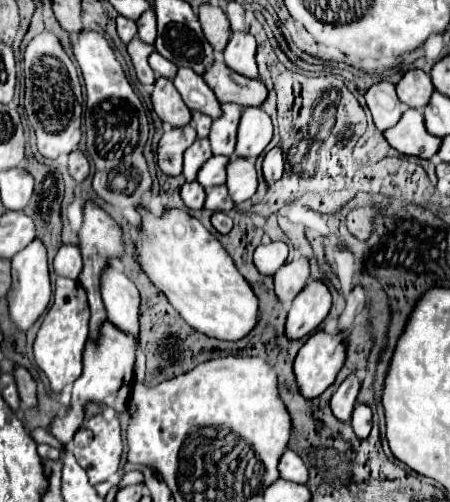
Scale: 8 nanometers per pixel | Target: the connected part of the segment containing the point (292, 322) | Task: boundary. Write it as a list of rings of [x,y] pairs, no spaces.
[[[311,281],[293,301],[287,317],[287,337],[301,339],[313,333],[331,309],[331,293],[325,283]]]

